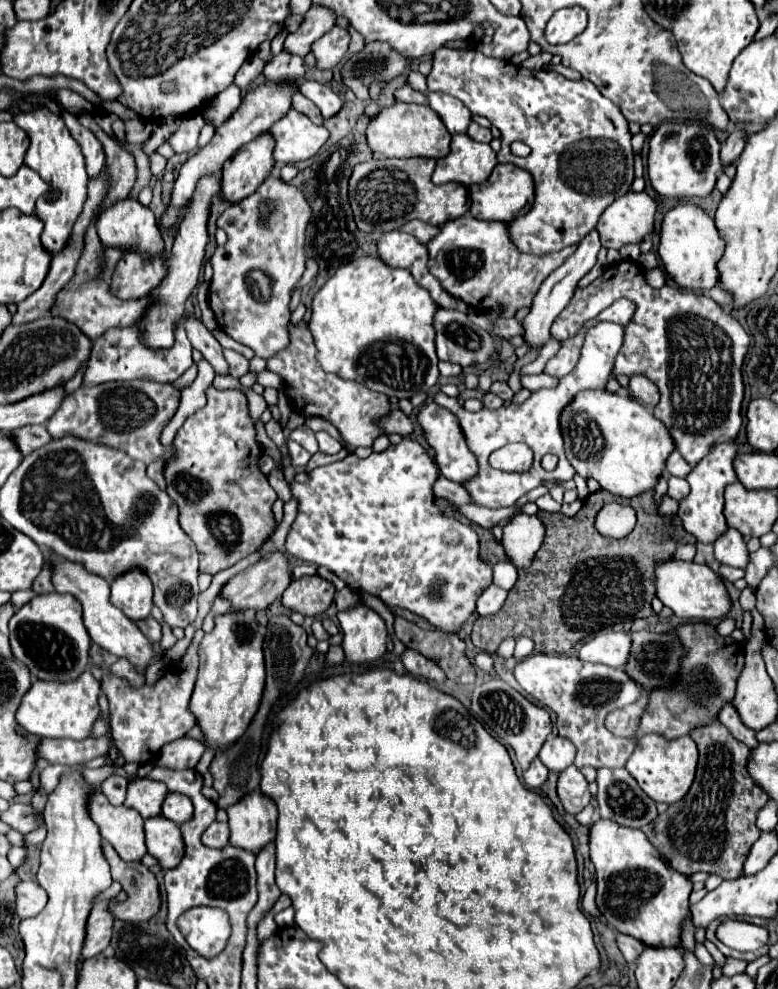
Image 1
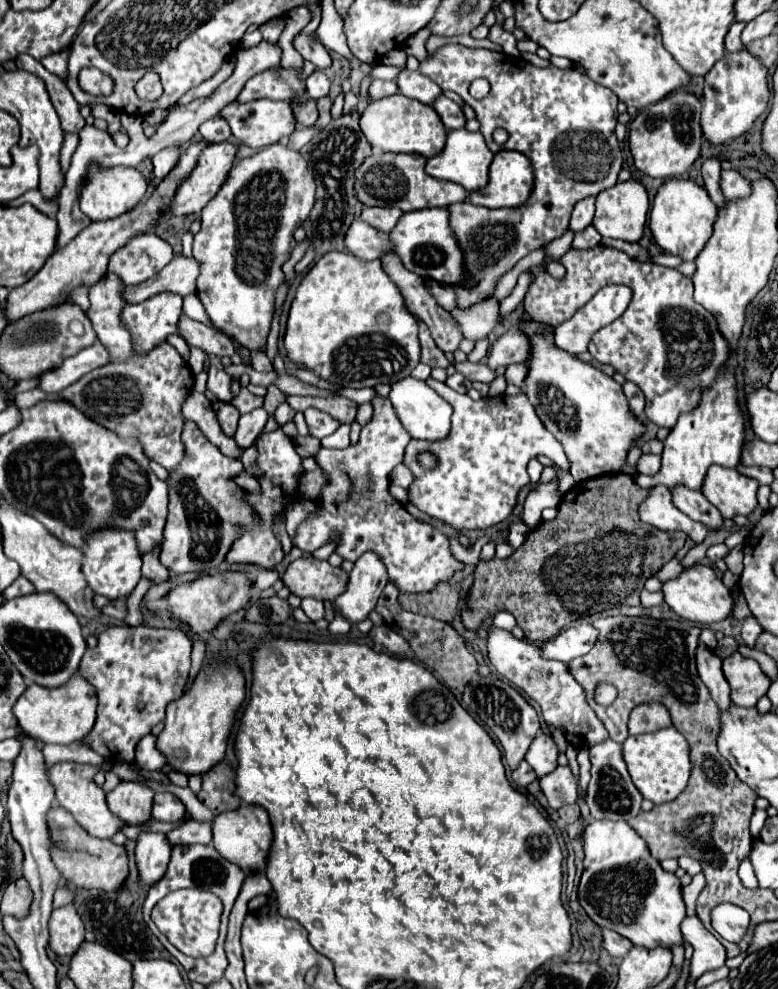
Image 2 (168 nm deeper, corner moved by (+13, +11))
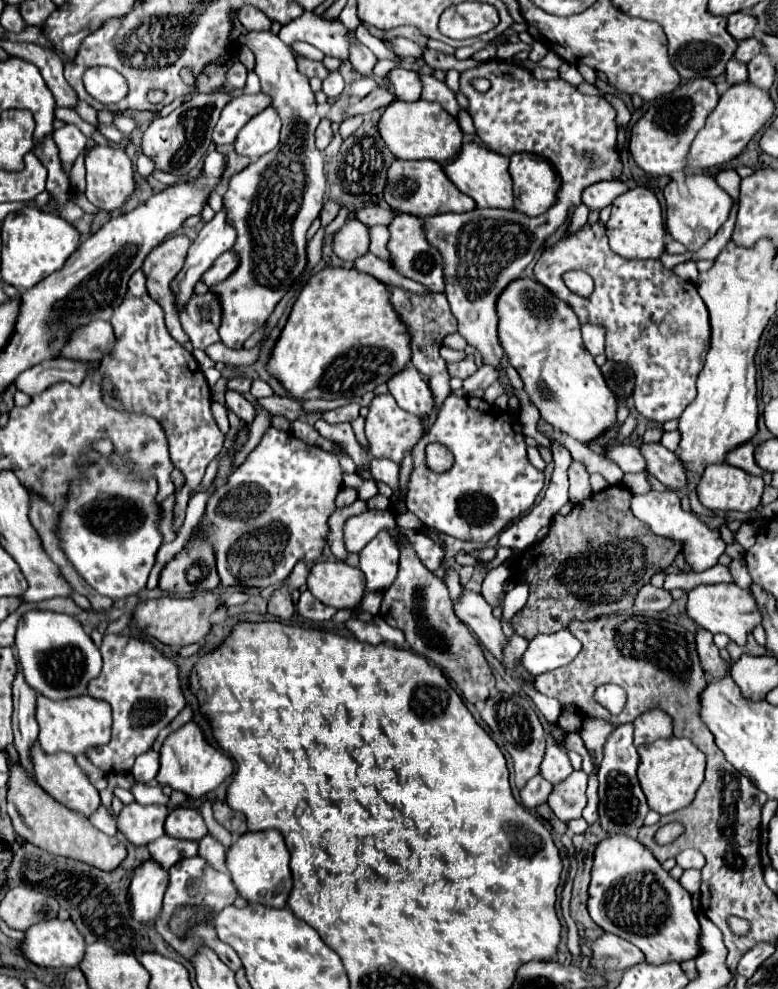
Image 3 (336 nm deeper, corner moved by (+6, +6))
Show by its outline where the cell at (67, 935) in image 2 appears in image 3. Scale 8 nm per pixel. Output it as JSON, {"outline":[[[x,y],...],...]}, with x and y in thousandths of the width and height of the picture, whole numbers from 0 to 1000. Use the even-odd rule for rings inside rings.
{"outline":[[[71,927],[66,931],[53,931],[50,935],[35,939],[35,947],[24,956],[24,964],[55,978],[99,978],[109,966],[109,949],[91,929],[76,931]]]}

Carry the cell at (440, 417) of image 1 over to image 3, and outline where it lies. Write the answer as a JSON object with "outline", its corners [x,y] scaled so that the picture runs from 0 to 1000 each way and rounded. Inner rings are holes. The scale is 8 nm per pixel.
{"outline":[[[531,369],[518,373],[518,377],[503,381],[497,385],[497,391],[515,414],[521,414],[541,424],[549,424],[557,418],[559,403],[554,399],[554,393],[544,385],[544,379]]]}

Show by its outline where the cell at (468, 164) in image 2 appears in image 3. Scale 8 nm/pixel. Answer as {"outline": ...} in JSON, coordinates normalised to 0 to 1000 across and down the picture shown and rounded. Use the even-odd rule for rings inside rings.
{"outline":[[[605,143],[595,145],[590,157],[577,163],[569,173],[577,179],[577,183],[593,191],[598,197],[608,199],[613,209],[639,209],[639,211],[659,211],[659,193],[657,193],[657,177],[652,173],[654,161],[647,157],[639,157],[629,153],[626,149]]]}

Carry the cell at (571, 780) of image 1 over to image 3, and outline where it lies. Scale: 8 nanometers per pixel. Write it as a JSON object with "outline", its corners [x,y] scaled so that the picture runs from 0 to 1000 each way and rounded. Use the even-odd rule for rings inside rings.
{"outline":[[[749,778],[737,780],[726,790],[711,794],[711,800],[706,804],[706,816],[721,830],[742,828],[747,826],[747,820],[754,812],[752,798],[754,798],[754,782]]]}

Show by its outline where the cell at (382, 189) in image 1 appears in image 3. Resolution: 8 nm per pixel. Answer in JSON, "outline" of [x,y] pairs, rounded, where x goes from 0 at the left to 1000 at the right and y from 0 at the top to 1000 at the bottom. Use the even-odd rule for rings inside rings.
{"outline":[[[510,161],[497,173],[497,187],[492,191],[492,201],[500,205],[503,211],[513,215],[526,215],[533,219],[554,219],[554,217],[577,215],[577,213],[595,215],[595,213],[605,213],[608,209],[613,209],[603,197],[593,195],[590,191],[585,191],[585,187],[580,187],[580,183],[575,183],[562,163]]]}

